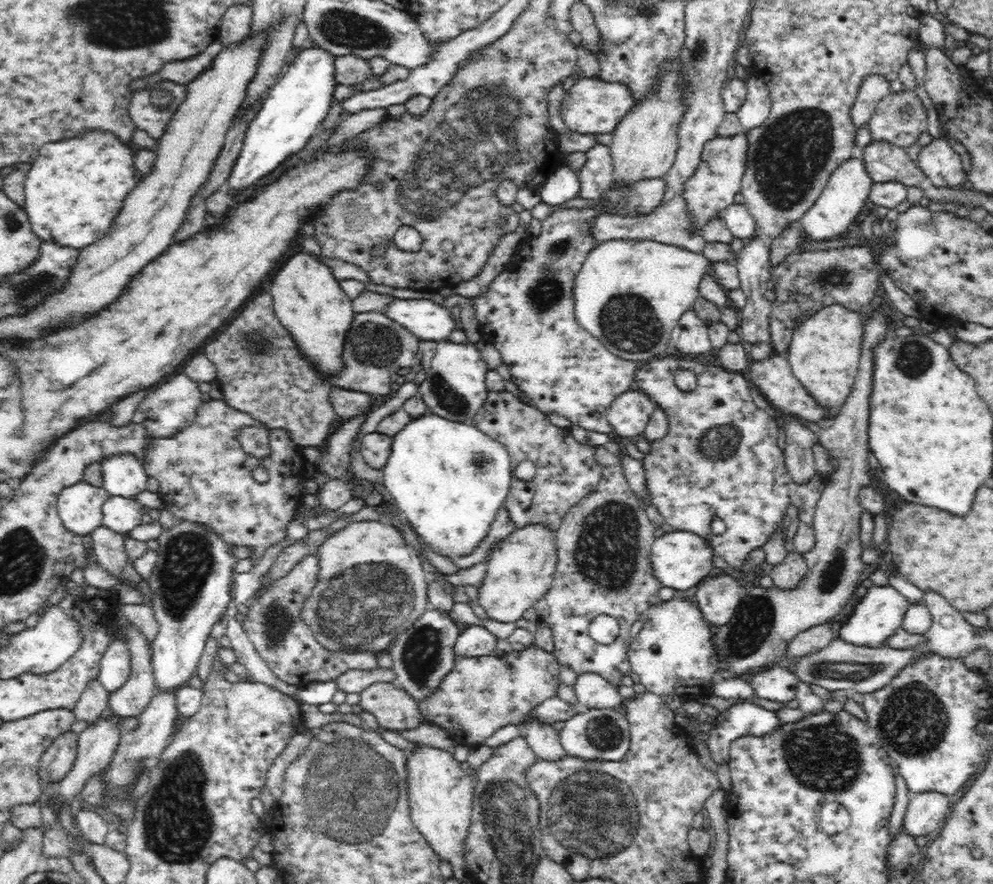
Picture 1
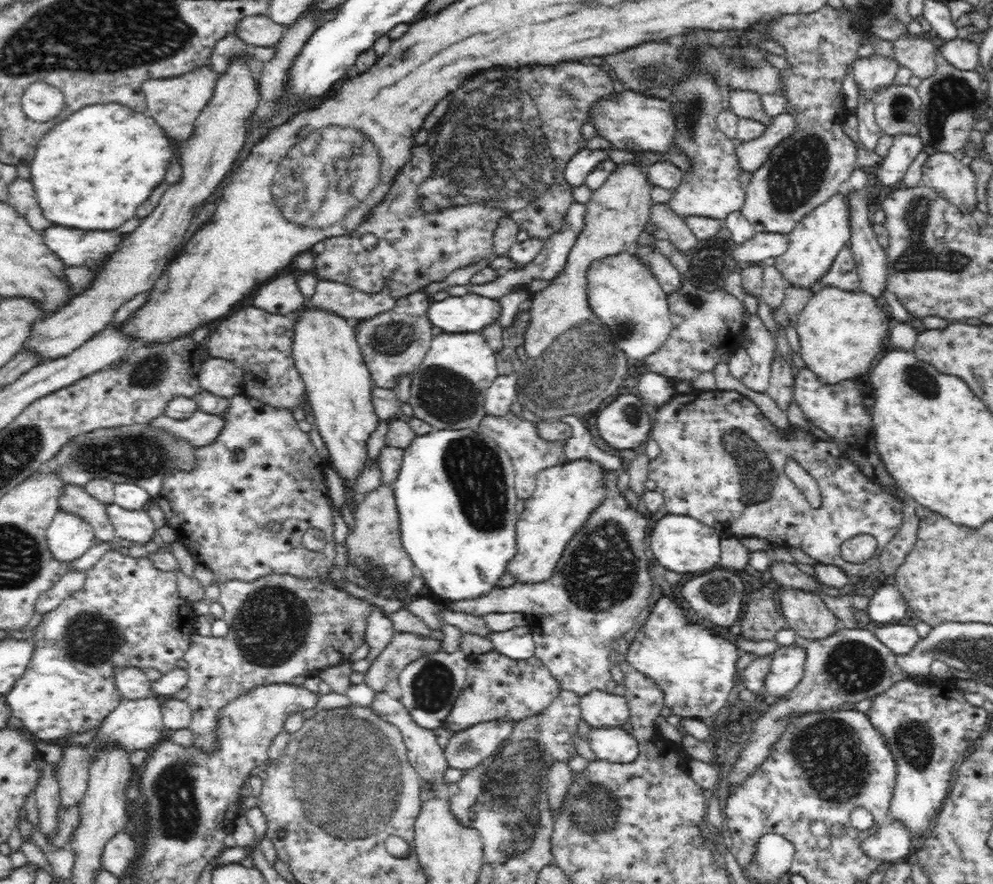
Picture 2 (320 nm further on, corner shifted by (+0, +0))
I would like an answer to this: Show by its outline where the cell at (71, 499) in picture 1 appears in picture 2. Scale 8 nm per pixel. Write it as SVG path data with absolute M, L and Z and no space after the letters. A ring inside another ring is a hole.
M58 511L47 531L46 542L57 561L76 561L94 545L93 527L74 514Z

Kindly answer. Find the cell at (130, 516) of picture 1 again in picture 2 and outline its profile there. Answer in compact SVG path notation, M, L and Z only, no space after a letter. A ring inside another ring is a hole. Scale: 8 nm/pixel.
M113 502L107 505L107 513L118 538L145 544L152 541L158 530L145 509L126 510Z

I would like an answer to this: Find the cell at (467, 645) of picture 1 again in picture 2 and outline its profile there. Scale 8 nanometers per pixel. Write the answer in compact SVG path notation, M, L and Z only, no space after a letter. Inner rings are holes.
M527 625L492 633L489 639L494 644L494 651L505 654L514 660L526 660L535 656L533 634Z

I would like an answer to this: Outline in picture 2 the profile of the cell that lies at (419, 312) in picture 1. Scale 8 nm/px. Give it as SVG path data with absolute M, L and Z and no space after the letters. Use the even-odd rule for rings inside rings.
M470 293L433 301L431 305L428 319L443 332L480 333L494 324L499 324L503 311L499 299Z

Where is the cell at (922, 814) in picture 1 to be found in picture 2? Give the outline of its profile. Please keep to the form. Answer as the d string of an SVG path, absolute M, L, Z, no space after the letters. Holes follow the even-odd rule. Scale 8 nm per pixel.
M900 821L878 829L878 832L868 836L860 842L860 848L871 862L895 863L908 859L912 844L912 837L908 829Z

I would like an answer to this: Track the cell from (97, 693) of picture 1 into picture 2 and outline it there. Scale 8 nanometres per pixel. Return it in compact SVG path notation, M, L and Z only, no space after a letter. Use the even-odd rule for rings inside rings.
M85 746L69 747L60 762L57 775L60 786L60 809L78 807L87 792L91 754Z

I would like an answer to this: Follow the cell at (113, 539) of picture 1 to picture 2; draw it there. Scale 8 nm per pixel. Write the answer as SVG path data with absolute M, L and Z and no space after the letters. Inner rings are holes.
M65 484L56 503L58 511L74 514L90 524L98 540L111 541L116 537L107 513L107 504L90 496L83 486Z

